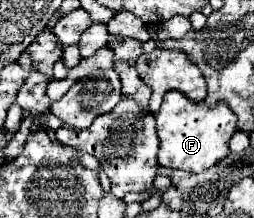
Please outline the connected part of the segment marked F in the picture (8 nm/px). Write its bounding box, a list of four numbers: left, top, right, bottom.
[156,90,236,172]

